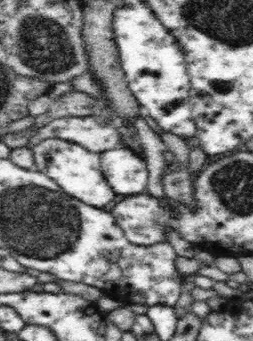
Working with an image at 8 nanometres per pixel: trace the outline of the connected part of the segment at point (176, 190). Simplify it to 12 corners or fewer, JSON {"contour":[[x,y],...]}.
{"contour":[[159,134],[176,167],[162,179],[165,196],[195,206],[196,174],[185,138]]}

